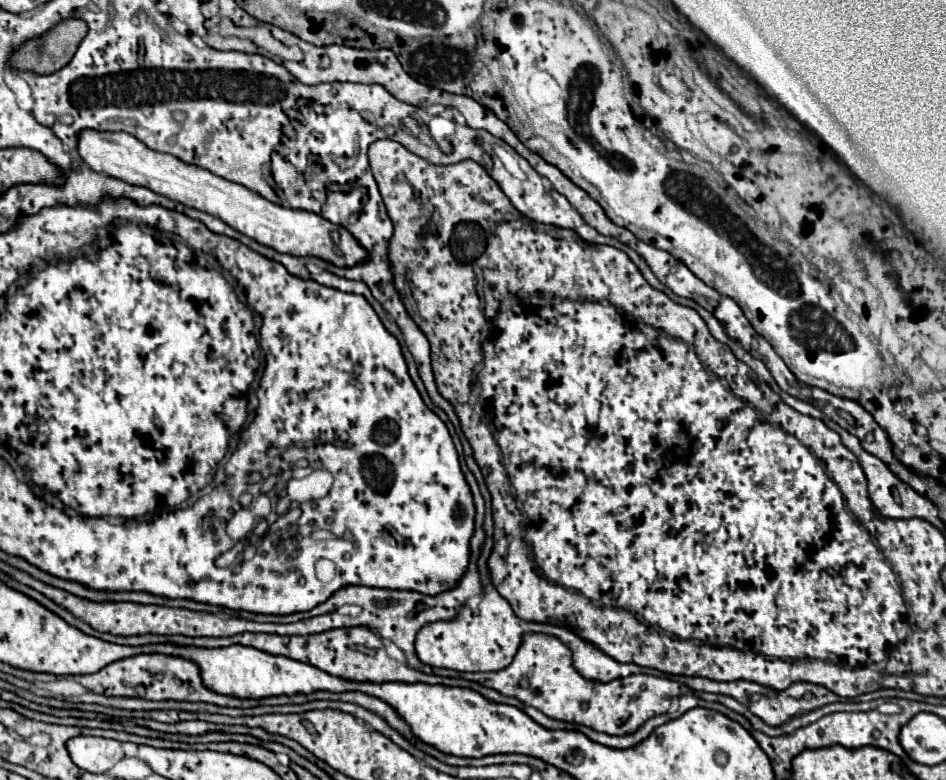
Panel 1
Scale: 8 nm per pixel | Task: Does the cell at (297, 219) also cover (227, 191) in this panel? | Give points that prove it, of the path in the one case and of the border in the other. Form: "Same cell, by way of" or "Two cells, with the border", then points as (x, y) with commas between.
Same cell, by way of (262, 213)

